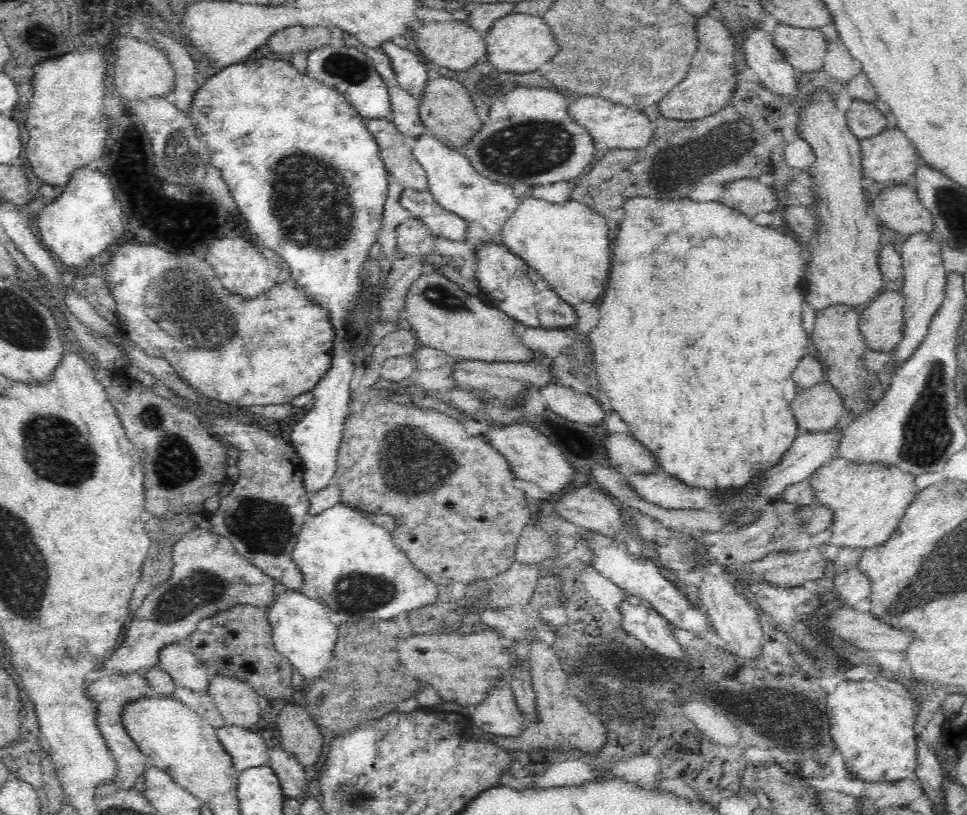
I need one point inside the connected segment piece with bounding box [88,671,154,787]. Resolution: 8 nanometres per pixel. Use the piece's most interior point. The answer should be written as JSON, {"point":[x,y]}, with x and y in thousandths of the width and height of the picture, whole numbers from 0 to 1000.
{"point":[116,848]}

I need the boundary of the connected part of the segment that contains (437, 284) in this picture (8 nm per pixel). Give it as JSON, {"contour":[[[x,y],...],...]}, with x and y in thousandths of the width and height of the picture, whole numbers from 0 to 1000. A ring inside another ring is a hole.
{"contour":[[[443,329],[425,348],[417,394],[428,407],[433,423],[457,429],[464,438],[506,445],[545,445],[556,437],[540,416],[538,396],[532,390],[505,373],[501,363],[488,363],[448,330]]]}

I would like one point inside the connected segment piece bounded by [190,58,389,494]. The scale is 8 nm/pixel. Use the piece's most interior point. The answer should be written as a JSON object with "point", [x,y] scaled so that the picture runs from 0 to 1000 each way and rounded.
{"point":[332,261]}

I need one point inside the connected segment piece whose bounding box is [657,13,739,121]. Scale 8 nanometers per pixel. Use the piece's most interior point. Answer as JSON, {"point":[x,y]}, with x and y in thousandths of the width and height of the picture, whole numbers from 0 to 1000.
{"point":[734,98]}

